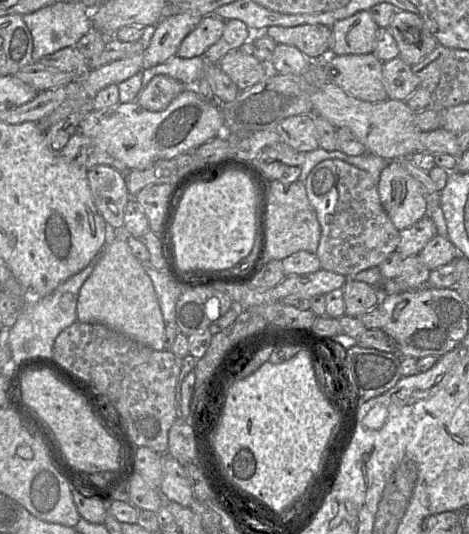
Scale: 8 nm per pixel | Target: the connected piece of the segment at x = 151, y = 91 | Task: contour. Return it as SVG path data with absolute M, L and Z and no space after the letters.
M160 74L142 88L136 102L146 110L152 112L162 111L187 88L194 87L186 86L170 76Z

